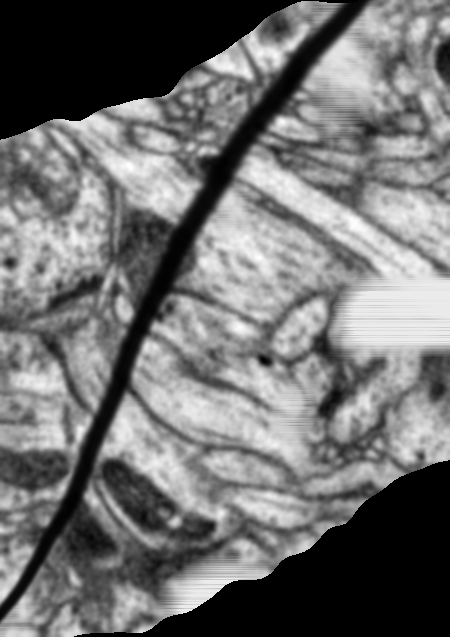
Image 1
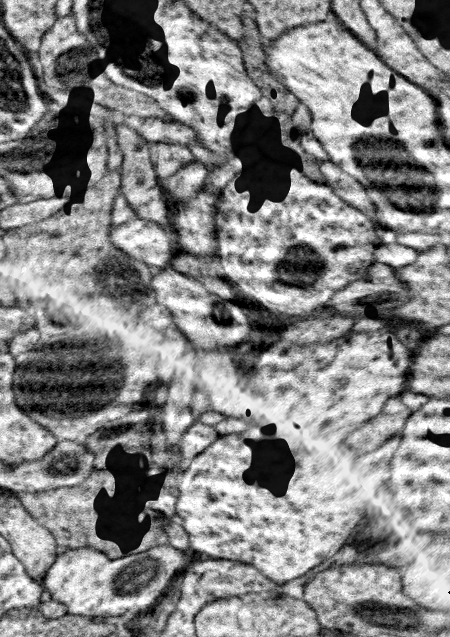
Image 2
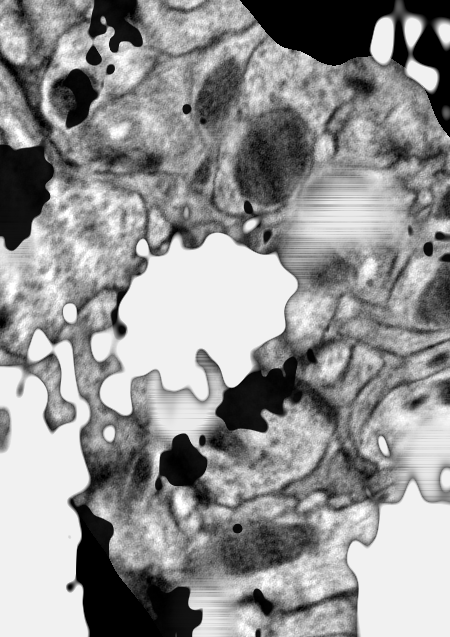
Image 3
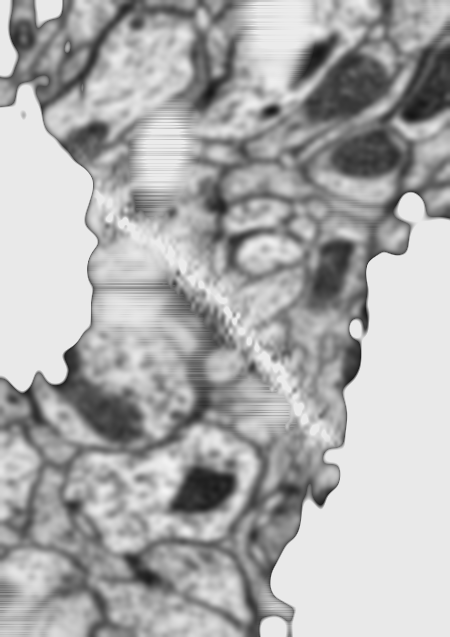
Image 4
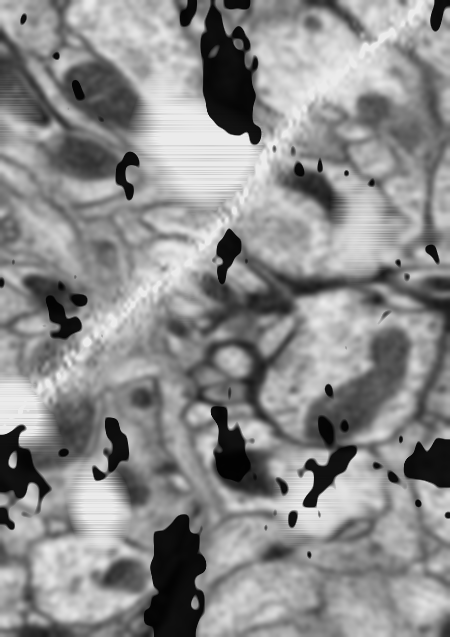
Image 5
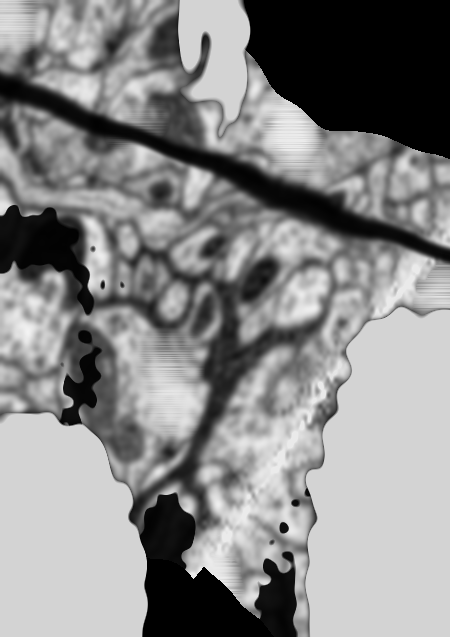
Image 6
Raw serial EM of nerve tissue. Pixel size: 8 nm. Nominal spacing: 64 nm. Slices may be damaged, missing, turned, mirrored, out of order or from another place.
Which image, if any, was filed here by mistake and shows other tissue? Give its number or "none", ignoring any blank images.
1

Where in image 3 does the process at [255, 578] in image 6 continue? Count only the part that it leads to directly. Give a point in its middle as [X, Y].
[247, 624]

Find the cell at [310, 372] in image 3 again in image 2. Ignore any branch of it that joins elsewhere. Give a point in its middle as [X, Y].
[186, 184]

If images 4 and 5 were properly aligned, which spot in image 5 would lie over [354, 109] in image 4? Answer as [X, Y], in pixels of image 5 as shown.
[93, 112]

